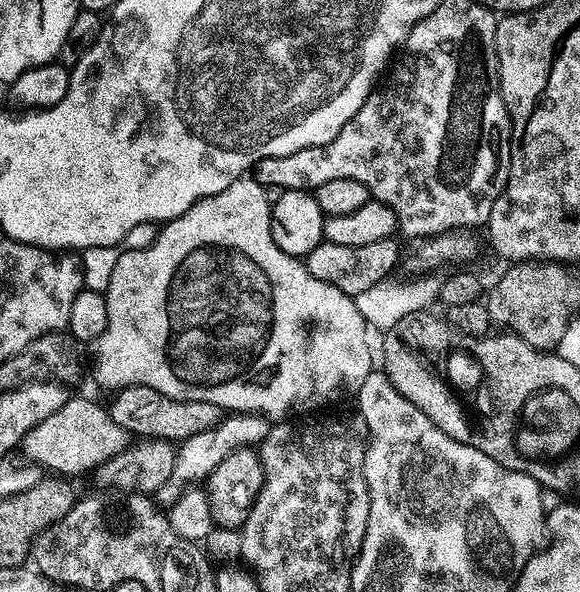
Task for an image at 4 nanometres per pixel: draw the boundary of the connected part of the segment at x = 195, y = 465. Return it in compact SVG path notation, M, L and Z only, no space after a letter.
M231 413L224 416L223 421L217 423L217 427L209 427L209 431L201 431L200 434L180 442L176 448L172 474L153 494L155 503L163 509L171 508L187 488L204 482L217 467L217 463L222 463L226 457L233 455L233 451L262 445L263 440L269 435L271 426L272 422L268 418L254 413Z

